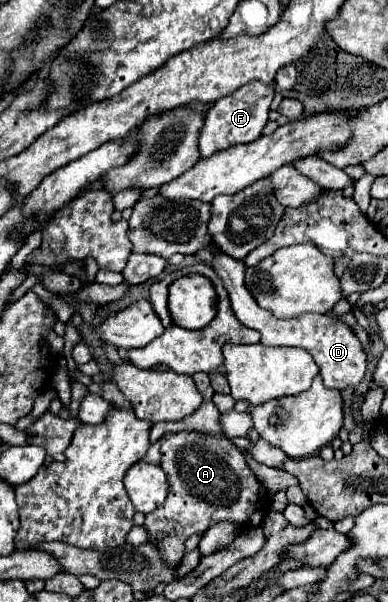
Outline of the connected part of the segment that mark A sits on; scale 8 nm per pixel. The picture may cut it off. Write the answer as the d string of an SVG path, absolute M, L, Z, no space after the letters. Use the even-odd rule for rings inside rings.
M179 431L179 433L165 433L161 437L161 469L167 475L169 481L169 493L163 505L159 505L155 511L145 515L143 527L149 533L149 543L157 547L159 557L167 565L175 565L185 555L185 541L195 535L207 531L213 523L219 521L235 521L245 527L257 527L263 523L265 515L271 509L271 495L269 491L257 481L253 471L249 469L245 455L233 445L231 439L223 435L205 435L197 431Z

